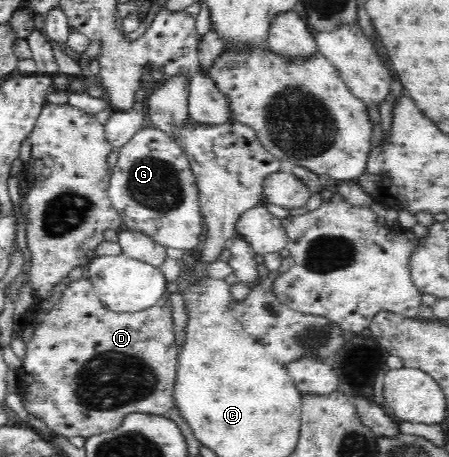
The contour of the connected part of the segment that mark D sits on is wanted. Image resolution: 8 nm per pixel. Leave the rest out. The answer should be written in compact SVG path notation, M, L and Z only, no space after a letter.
M81 277L67 285L62 297L46 300L45 305L36 302L23 323L35 326L22 360L23 373L41 385L39 395L35 397L33 393L33 401L23 399L23 405L27 412L57 434L67 438L107 434L118 429L128 413L168 416L174 403L172 389L180 351L175 343L171 307L165 307L161 302L135 313L117 313L109 310L98 299L93 284Z

